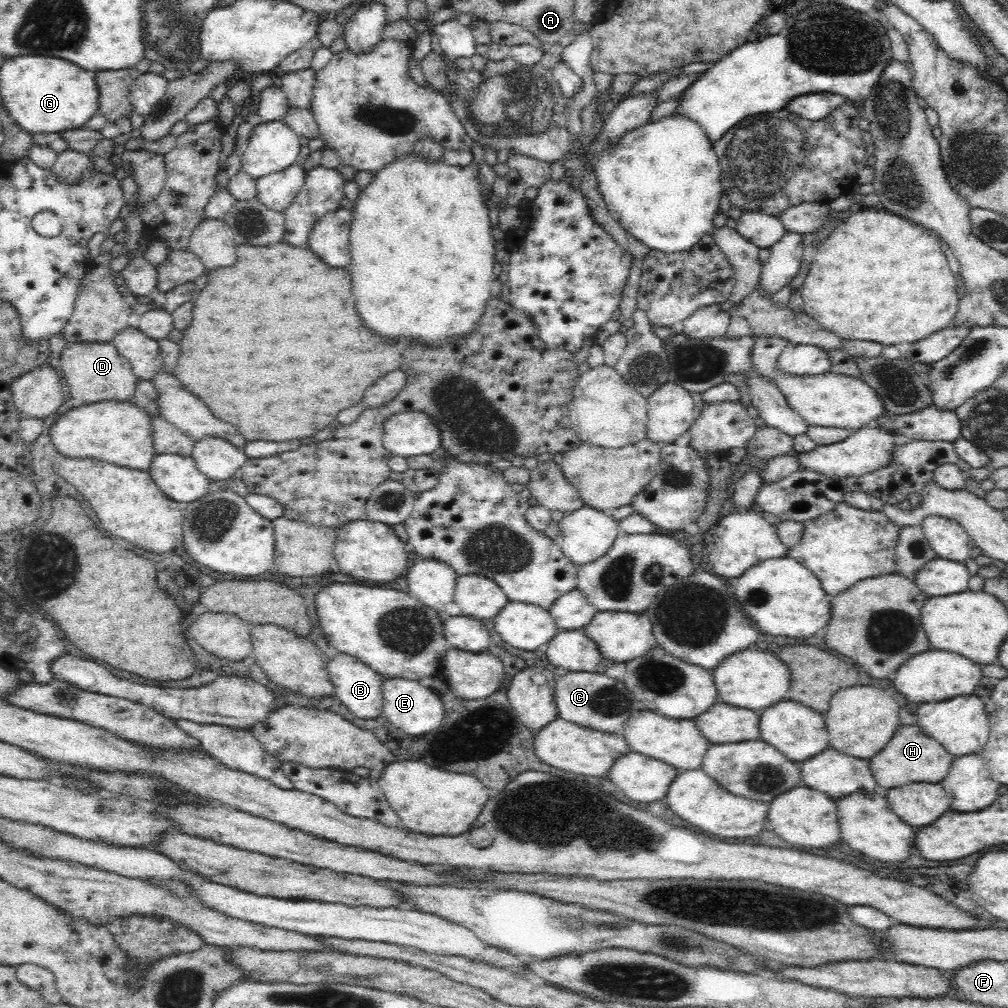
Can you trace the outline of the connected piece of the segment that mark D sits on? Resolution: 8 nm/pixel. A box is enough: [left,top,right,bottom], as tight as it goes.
[60,343,139,406]

